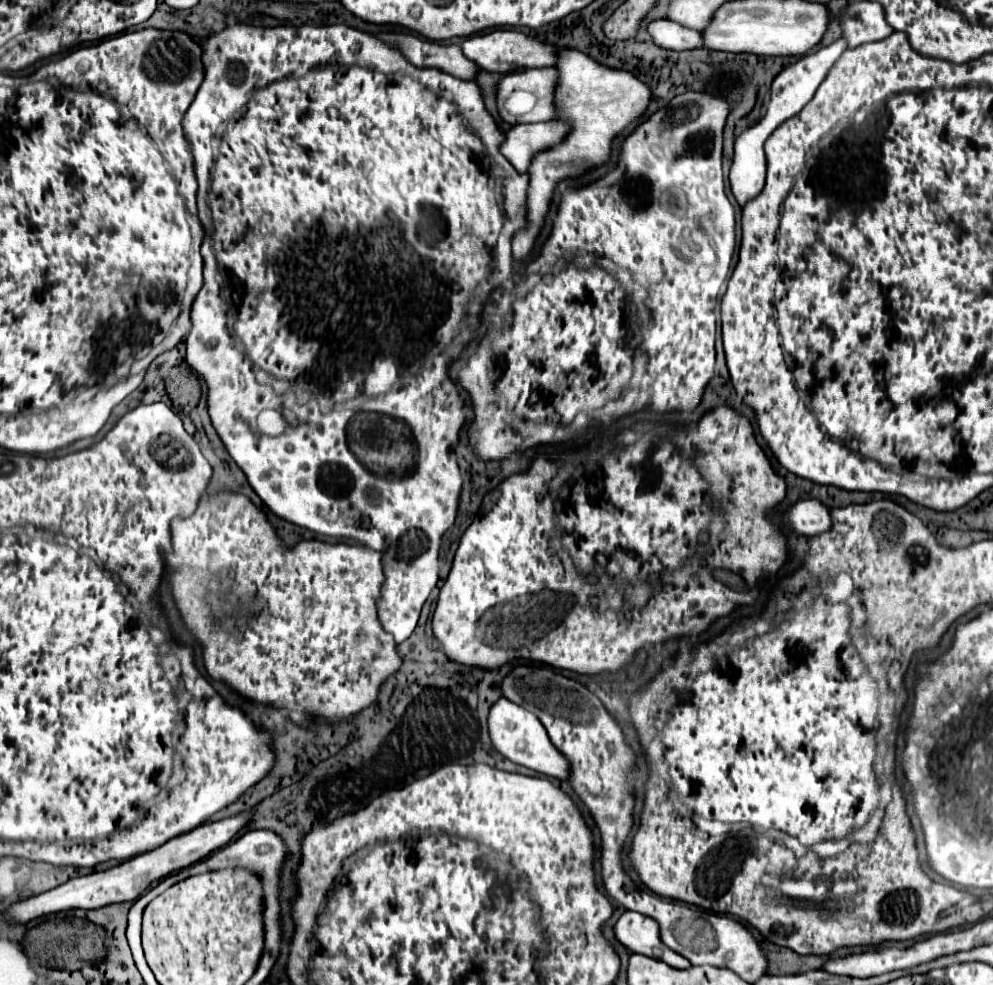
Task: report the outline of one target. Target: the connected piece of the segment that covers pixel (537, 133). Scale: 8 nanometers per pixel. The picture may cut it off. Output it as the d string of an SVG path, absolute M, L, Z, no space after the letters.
M558 120L544 124L518 124L508 130L506 142L500 150L518 172L526 172L536 152L544 152L544 148L560 144L564 136L568 136L568 124L560 124Z

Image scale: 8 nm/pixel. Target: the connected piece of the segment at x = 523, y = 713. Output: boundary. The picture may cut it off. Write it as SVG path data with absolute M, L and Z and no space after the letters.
M500 698L490 708L488 728L490 728L490 738L492 738L494 748L502 756L506 756L508 760L512 760L516 764L522 764L522 766L526 766L530 770L536 770L536 772L540 772L544 776L550 776L550 778L570 780L570 760L566 760L566 756L560 754L560 750L556 750L554 744L550 744L546 728L526 708L510 702L508 698Z

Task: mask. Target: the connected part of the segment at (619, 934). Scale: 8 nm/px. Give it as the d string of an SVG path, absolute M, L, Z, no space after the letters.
M624 912L618 918L614 932L616 932L616 938L634 954L644 954L644 956L650 956L656 960L664 960L672 968L688 968L690 966L690 962L684 956L672 952L660 940L658 924L644 914Z

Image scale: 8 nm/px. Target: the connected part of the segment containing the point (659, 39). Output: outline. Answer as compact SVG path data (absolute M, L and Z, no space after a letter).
M654 20L648 26L648 32L652 34L652 40L668 50L696 50L704 48L702 32L686 28L672 20Z

